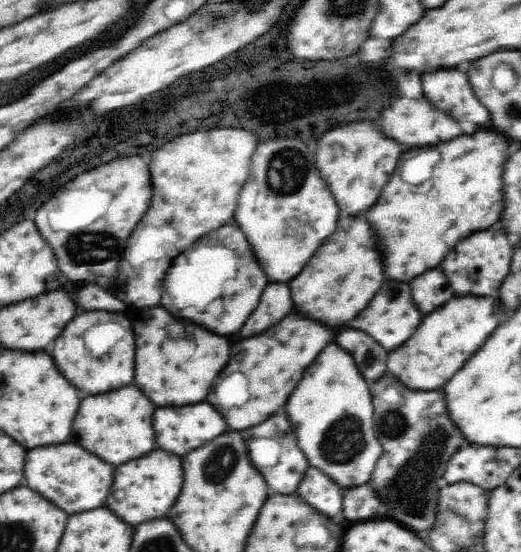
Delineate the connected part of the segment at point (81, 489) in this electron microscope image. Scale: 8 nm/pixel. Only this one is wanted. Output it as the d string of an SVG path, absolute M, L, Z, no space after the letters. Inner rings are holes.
M51 445L33 449L25 459L27 487L37 491L47 501L55 503L65 513L83 513L103 507L113 483L113 471L113 465L103 463L77 445Z

